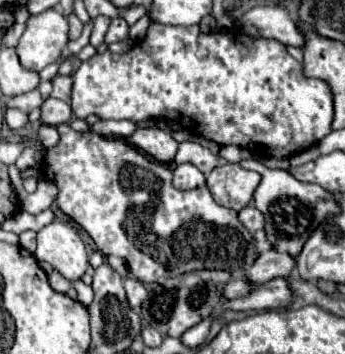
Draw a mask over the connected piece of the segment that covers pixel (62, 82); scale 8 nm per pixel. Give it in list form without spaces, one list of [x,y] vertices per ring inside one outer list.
[[[57,74],[51,82],[53,82],[51,98],[59,98],[59,100],[63,100],[63,102],[71,102],[73,78],[71,78],[71,76],[61,76],[61,74]]]

